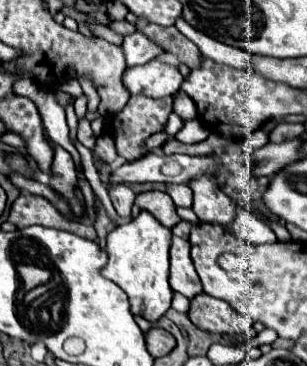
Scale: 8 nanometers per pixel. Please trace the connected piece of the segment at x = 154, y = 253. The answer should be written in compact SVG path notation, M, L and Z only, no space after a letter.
M143 209L135 219L117 225L107 235L107 255L109 261L101 269L101 275L115 281L129 297L133 315L143 315L155 323L169 307L173 289L169 287L169 247L173 231L161 225L147 209Z

